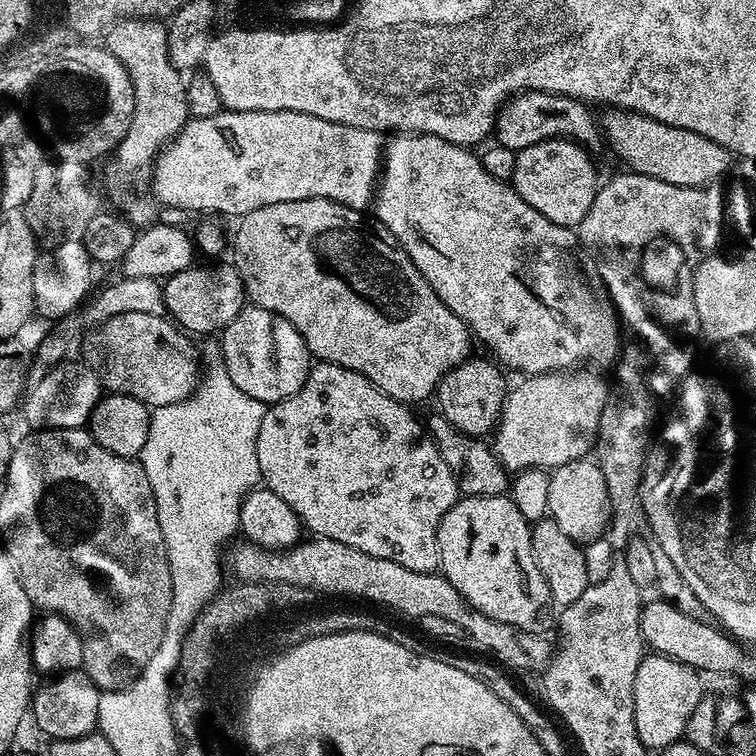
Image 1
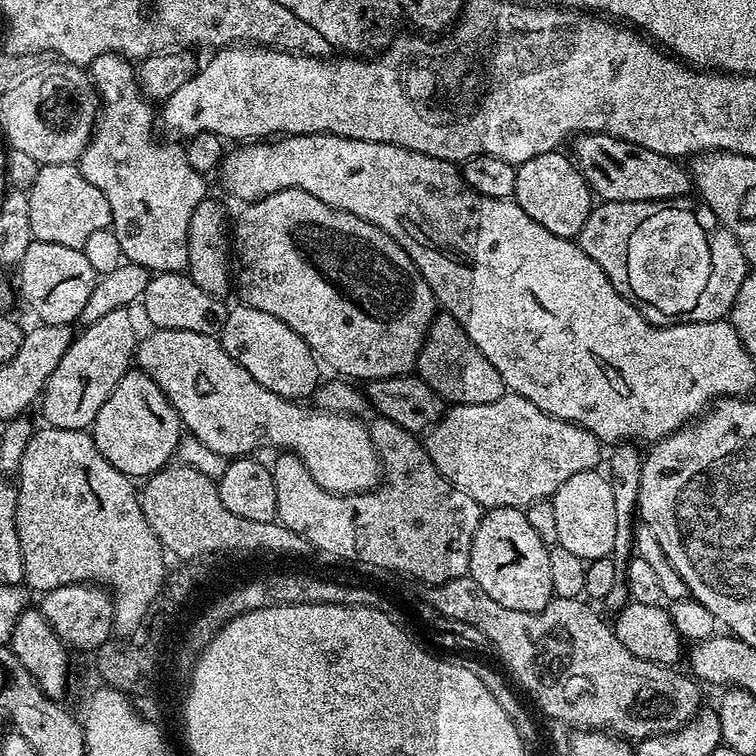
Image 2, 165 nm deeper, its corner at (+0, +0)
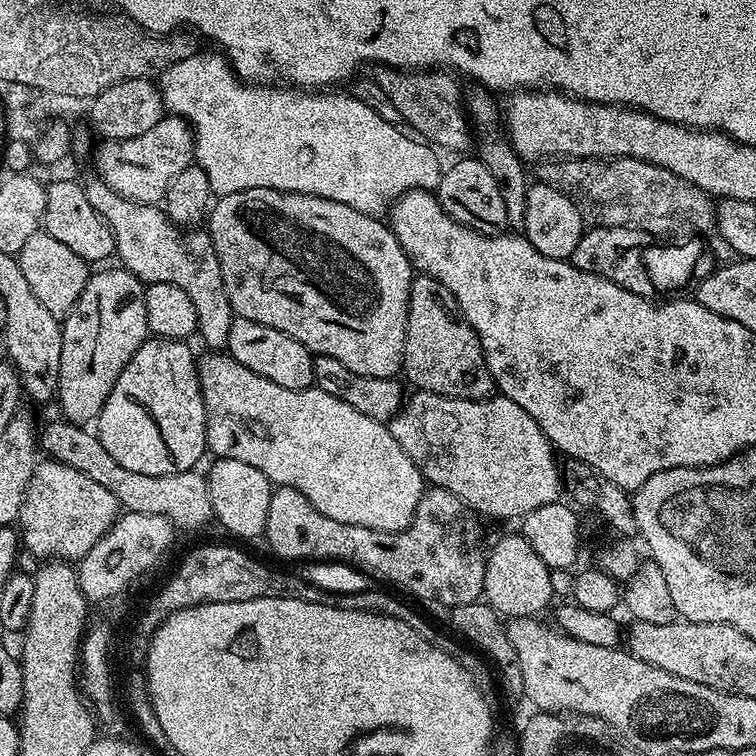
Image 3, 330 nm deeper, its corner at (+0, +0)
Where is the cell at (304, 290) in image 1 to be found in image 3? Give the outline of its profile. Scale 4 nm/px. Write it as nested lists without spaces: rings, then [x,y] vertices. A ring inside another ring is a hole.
[[[259,188],[258,190],[242,190],[238,194],[219,197],[211,205],[206,217],[206,231],[214,242],[214,250],[218,254],[218,262],[222,266],[222,282],[226,286],[226,298],[230,298],[230,306],[239,319],[262,322],[274,330],[282,330],[282,334],[290,334],[290,338],[302,342],[302,346],[306,346],[316,356],[335,358],[338,362],[342,362],[342,366],[354,370],[354,374],[359,376],[396,378],[401,375],[404,367],[404,343],[406,342],[410,286],[414,275],[414,265],[402,250],[391,227],[383,219],[367,216],[362,214],[362,210],[354,210],[354,206],[334,202],[330,198]]]

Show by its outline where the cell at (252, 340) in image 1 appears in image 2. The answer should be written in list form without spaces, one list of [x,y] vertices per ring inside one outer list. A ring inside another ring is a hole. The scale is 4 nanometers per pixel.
[[[243,302],[237,305],[237,308],[229,307],[224,329],[218,334],[226,354],[230,354],[230,358],[234,358],[242,370],[247,370],[250,378],[262,382],[266,390],[297,402],[311,397],[321,383],[322,365],[310,346],[306,346],[306,342],[298,338],[298,334],[294,334],[286,322],[274,318],[274,314],[266,314],[266,310],[254,310]]]

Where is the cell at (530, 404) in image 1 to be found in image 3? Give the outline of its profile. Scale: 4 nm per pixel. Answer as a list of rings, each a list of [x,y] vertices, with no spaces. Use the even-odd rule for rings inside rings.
[[[416,390],[405,399],[403,408],[392,419],[390,427],[394,434],[394,442],[398,442],[398,446],[402,446],[402,450],[406,450],[410,462],[414,462],[414,466],[418,466],[418,470],[424,475],[425,481],[429,485],[450,490],[450,494],[458,494],[458,498],[462,498],[462,502],[466,502],[466,506],[470,506],[481,517],[493,516],[496,520],[512,520],[515,516],[516,519],[522,518],[526,514],[530,514],[530,510],[538,510],[538,506],[554,504],[561,499],[562,468],[558,460],[556,464],[556,459],[558,459],[556,449],[546,438],[546,434],[542,434],[538,422],[534,422],[534,418],[530,418],[530,414],[526,414],[526,410],[522,410],[522,406],[510,402],[505,396],[496,394],[490,400],[455,400],[449,396],[439,396],[433,392]]]

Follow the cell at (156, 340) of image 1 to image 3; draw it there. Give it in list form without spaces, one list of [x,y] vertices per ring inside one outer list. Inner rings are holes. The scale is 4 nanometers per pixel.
[[[212,350],[204,355],[208,356],[199,357],[198,367],[200,369],[200,389],[204,392],[204,405],[206,406],[207,451],[213,457],[221,460],[234,458],[234,462],[246,462],[246,466],[254,466],[254,470],[262,470],[262,474],[266,474],[266,478],[271,480],[273,485],[293,488],[298,490],[298,494],[306,494],[310,506],[314,506],[314,510],[318,510],[322,514],[326,514],[326,518],[334,518],[334,522],[357,524],[366,526],[370,530],[382,530],[383,532],[401,532],[406,526],[412,524],[416,511],[420,509],[420,502],[424,499],[426,481],[424,475],[418,470],[418,466],[414,466],[414,462],[410,462],[406,450],[402,450],[402,446],[398,446],[398,442],[394,442],[394,434],[387,423],[374,418],[366,418],[366,414],[358,414],[358,410],[354,410],[354,406],[346,406],[346,402],[334,398],[334,394],[326,394],[326,390],[315,386],[302,390],[286,390],[286,386],[278,386],[275,382],[270,382],[270,378],[262,378],[262,374],[254,374],[254,370],[246,370],[246,366],[242,366],[242,362],[238,362],[223,351]]]

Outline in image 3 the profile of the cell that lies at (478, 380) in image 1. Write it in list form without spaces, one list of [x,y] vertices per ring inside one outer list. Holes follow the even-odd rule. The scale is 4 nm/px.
[[[423,274],[413,275],[404,343],[403,375],[408,375],[407,383],[412,383],[411,387],[421,392],[433,392],[455,400],[490,400],[497,391],[496,383],[486,366],[486,358],[482,354],[482,346],[478,342],[475,330],[468,325],[468,321],[459,311],[460,307],[454,294],[446,290],[446,286],[438,282],[438,278],[430,278]]]

